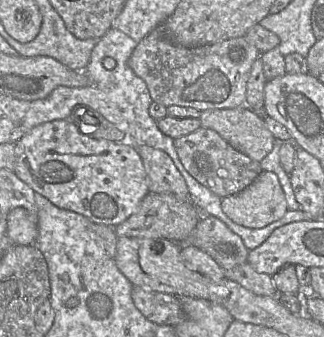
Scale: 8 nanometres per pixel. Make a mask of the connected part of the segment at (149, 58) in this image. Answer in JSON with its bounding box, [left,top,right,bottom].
[128,28,261,112]

